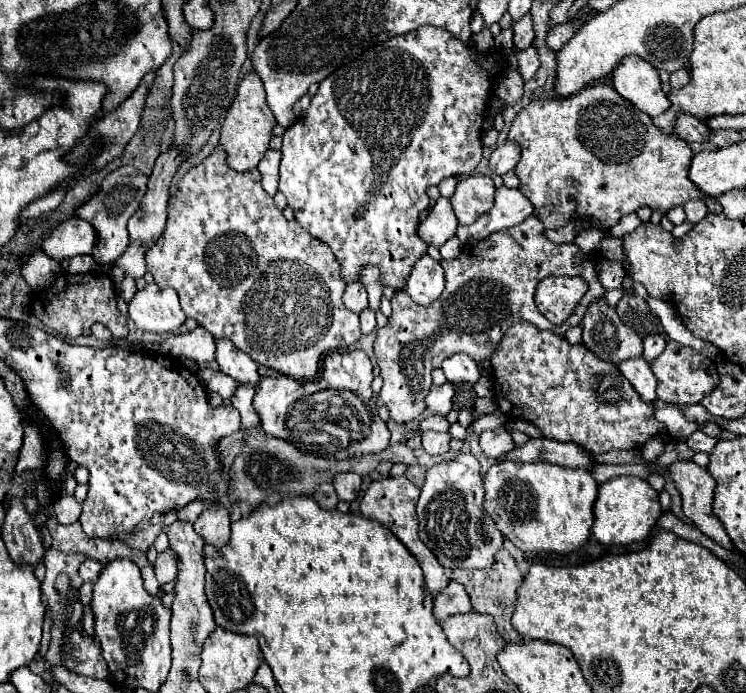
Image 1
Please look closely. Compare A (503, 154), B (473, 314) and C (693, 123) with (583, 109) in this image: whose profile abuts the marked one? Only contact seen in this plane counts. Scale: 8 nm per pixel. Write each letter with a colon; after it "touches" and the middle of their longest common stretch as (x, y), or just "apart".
A: touches (520, 151)
B: touches (539, 220)
C: touches (681, 137)

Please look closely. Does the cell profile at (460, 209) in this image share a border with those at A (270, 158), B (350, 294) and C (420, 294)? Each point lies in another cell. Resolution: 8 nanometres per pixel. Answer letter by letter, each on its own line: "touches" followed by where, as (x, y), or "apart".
A: apart
B: apart
C: apart

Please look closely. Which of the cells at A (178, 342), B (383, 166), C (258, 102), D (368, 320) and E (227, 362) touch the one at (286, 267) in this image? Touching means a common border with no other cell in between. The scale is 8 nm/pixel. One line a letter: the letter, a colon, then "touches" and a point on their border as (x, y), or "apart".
A: touches (207, 331)
B: touches (326, 245)
C: touches (228, 162)
D: touches (359, 324)
E: touches (238, 348)

